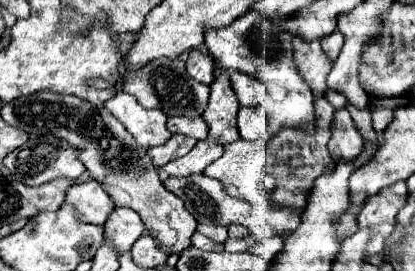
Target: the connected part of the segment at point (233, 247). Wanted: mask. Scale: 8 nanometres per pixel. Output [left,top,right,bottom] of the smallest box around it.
[225,236,255,252]

